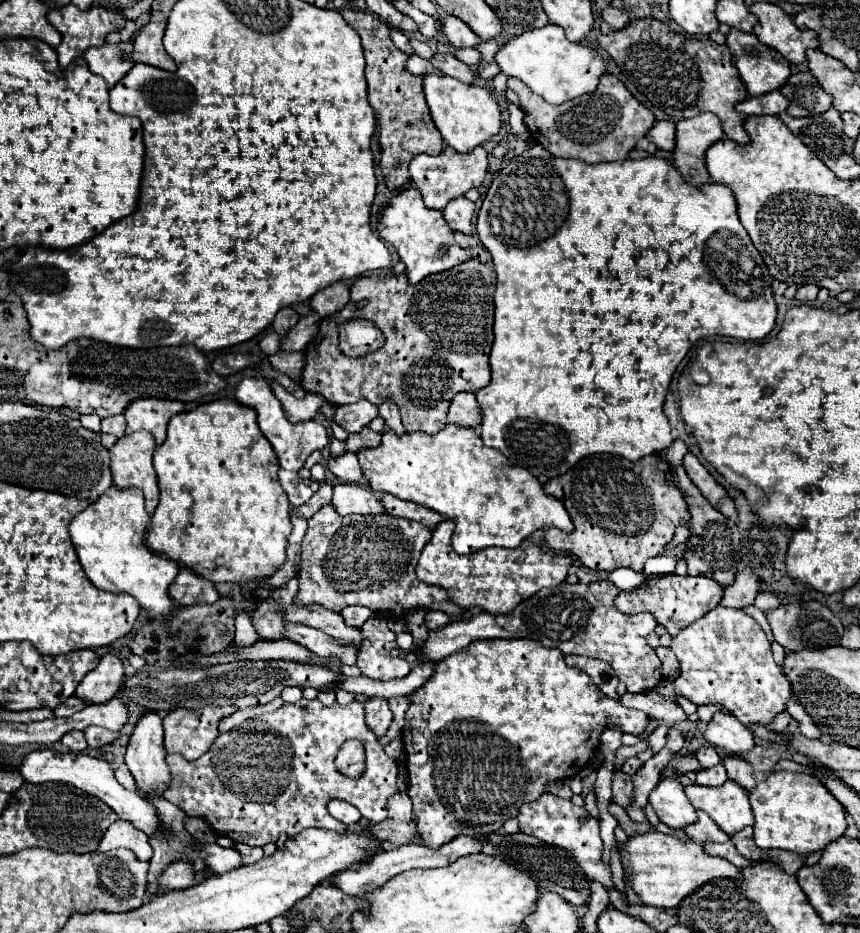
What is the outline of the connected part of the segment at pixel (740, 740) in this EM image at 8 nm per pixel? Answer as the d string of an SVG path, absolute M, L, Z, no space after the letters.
M723 711L715 713L715 717L707 723L705 739L715 747L723 747L721 751L733 755L747 753L755 747L755 737L751 735L751 731L731 713L723 713Z

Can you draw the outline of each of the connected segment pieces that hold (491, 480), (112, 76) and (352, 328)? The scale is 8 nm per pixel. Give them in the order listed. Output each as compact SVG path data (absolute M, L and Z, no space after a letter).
M449 425L437 435L427 433L407 433L397 437L393 431L383 433L383 441L375 449L359 451L359 463L363 475L367 477L375 493L391 493L399 499L413 501L417 505L429 507L455 523L455 535L451 539L453 549L459 555L471 555L483 547L519 547L531 533L545 527L559 527L561 531L571 533L573 521L567 515L563 503L547 495L541 483L521 467L515 467L507 461L497 449L485 447L479 433L471 427Z
M105 43L101 47L91 47L91 49L87 49L87 53L83 57L89 65L89 71L103 77L109 87L117 85L133 67L133 63L129 59L123 59L121 45Z
M349 319L339 325L339 349L345 355L361 357L381 347L385 341L383 333L373 321L367 319Z

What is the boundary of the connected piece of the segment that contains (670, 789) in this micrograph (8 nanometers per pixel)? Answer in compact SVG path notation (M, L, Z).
M663 777L651 791L649 803L653 805L659 821L671 829L685 829L697 821L697 813L685 795L683 781L677 777Z

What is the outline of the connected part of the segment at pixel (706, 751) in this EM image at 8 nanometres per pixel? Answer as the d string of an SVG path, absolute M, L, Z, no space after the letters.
M707 745L707 747L699 747L697 751L695 751L695 757L699 759L699 763L701 763L701 767L713 767L713 765L717 765L717 763L721 763L721 757L719 757L719 753L715 751L715 747L711 747L711 745Z

